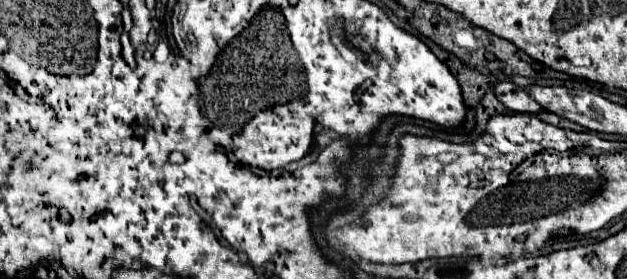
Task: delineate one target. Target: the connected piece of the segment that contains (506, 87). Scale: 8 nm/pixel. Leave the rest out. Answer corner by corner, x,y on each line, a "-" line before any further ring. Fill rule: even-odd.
499,82
499,84
493,86
493,92
499,98
499,102
503,102
513,112
531,112
531,114
537,114
537,112
543,110
539,106
539,102
535,102
523,88
515,86
513,82

